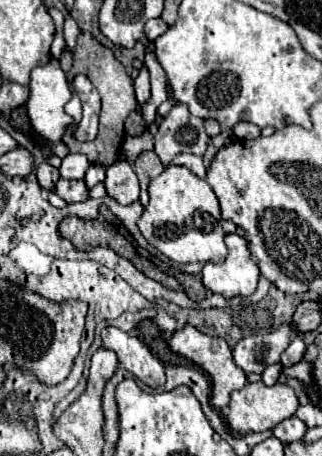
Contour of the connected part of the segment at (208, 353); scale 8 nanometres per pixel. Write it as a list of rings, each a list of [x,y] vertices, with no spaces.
[[[185,325],[183,329],[179,329],[179,331],[173,333],[173,337],[169,339],[169,347],[171,347],[173,351],[177,351],[179,355],[191,359],[195,365],[199,365],[203,371],[209,373],[209,377],[211,377],[211,381],[213,381],[211,403],[213,403],[215,409],[227,407],[227,405],[229,405],[229,395],[231,395],[231,391],[241,389],[241,387],[245,387],[245,383],[247,383],[245,371],[241,371],[241,367],[235,365],[231,347],[229,347],[227,341],[221,339],[221,337],[209,337],[209,335],[201,333],[199,329],[195,329],[193,325]]]

